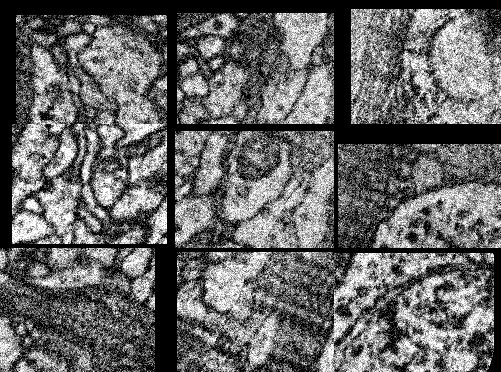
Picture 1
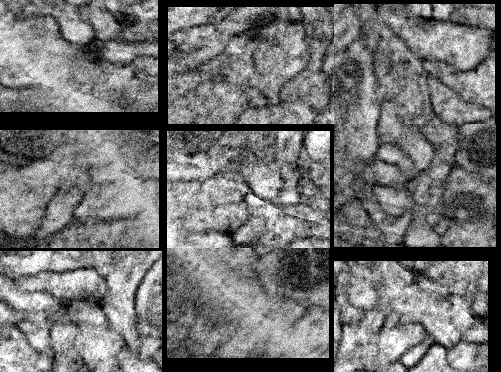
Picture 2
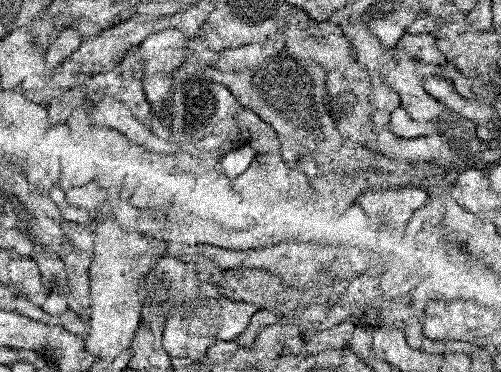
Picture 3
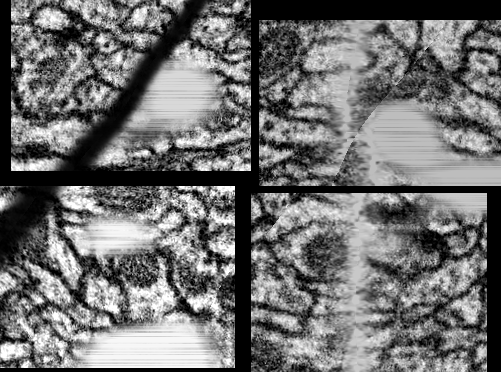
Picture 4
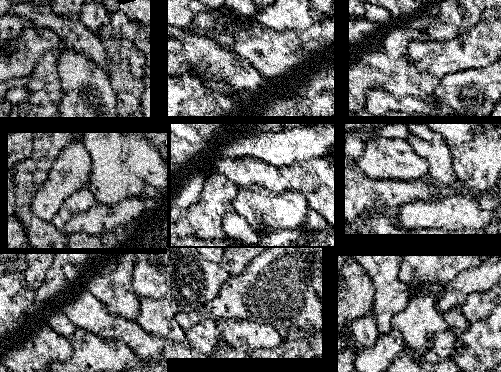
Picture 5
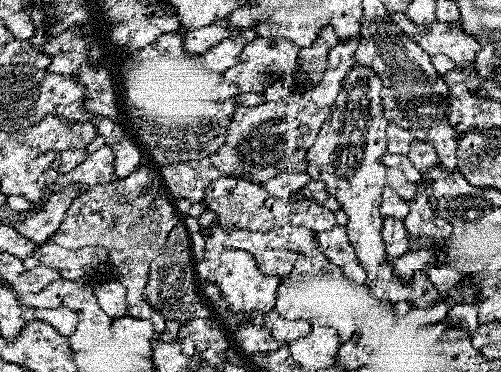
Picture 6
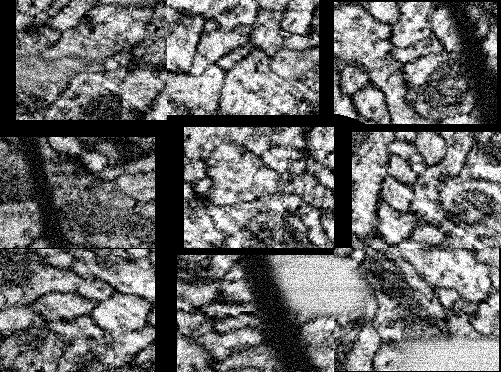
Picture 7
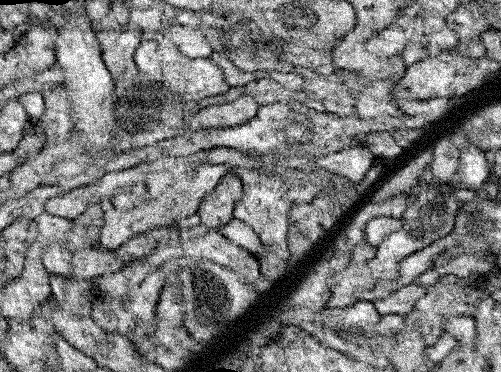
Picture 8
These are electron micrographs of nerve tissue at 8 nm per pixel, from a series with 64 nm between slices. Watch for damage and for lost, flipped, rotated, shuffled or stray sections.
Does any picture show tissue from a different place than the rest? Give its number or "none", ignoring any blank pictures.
1

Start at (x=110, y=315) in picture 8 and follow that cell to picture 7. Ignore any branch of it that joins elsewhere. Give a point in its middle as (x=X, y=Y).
(x=172, y=53)

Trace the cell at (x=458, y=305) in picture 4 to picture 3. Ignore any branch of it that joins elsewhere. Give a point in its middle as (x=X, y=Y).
(x=66, y=40)

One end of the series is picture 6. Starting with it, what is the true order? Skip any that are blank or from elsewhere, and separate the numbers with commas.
6, 7, 2, 5, 3, 8, 4

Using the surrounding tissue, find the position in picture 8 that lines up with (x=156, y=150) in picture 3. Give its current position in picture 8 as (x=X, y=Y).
(x=161, y=250)

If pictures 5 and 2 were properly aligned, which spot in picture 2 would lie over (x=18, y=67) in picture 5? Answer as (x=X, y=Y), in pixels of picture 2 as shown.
(x=416, y=40)

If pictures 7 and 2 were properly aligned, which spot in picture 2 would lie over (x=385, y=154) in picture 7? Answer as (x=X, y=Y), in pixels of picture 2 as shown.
(x=372, y=162)

